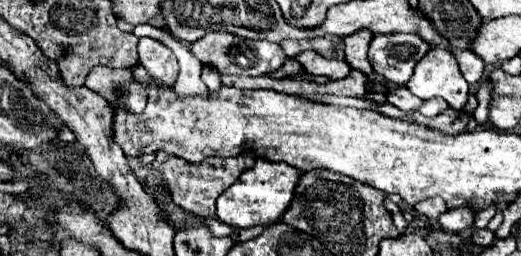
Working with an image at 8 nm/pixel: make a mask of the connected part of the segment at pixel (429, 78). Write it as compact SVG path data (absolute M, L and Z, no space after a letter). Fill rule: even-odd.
M442 47L430 49L416 65L406 87L420 99L442 97L454 109L464 109L468 83L462 77L454 55Z

